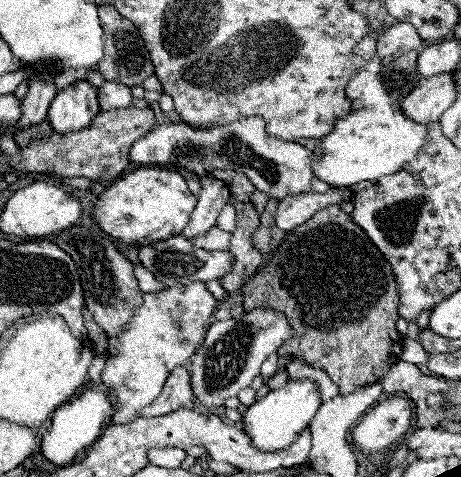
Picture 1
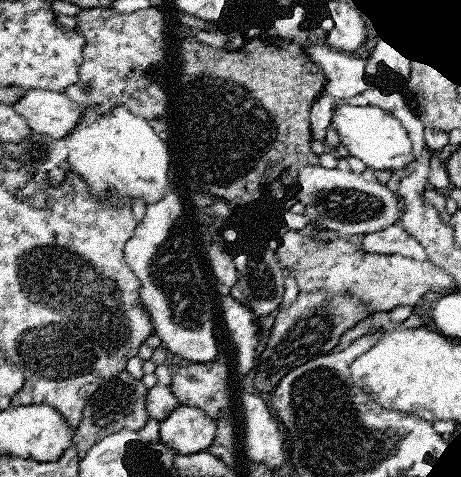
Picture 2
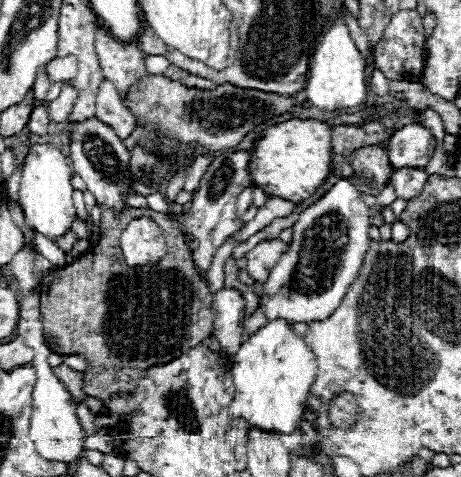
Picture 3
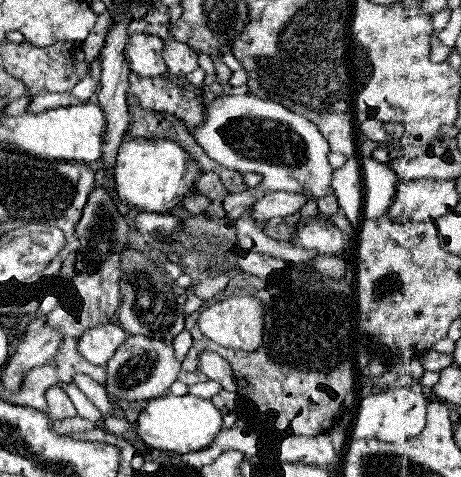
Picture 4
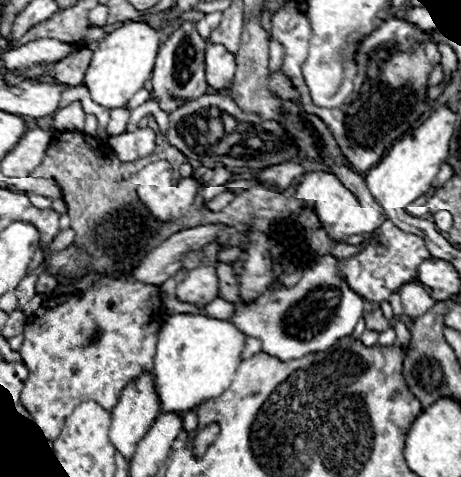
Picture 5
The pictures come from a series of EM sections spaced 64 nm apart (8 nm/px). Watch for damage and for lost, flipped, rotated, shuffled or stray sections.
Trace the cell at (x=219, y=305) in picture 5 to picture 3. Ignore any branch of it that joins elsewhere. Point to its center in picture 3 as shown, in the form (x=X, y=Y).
(x=253, y=323)

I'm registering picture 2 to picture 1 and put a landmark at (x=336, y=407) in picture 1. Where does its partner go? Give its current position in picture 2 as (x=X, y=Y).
(x=339, y=78)

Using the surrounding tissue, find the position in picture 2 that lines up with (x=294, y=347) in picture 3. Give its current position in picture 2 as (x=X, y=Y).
(x=127, y=204)

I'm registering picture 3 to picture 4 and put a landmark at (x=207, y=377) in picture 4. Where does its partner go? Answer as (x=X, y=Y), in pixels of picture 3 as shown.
(x=91, y=217)

